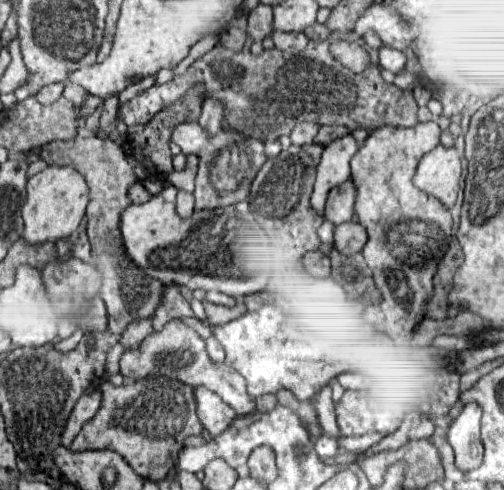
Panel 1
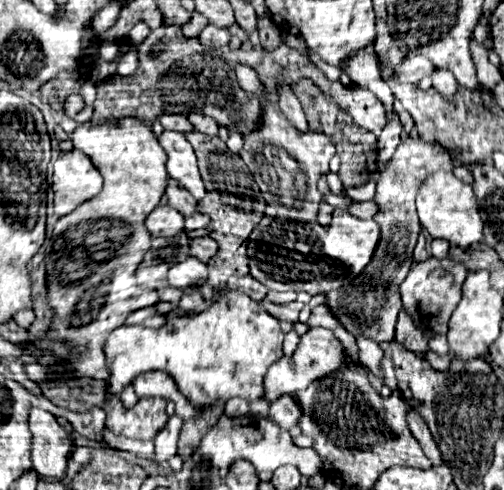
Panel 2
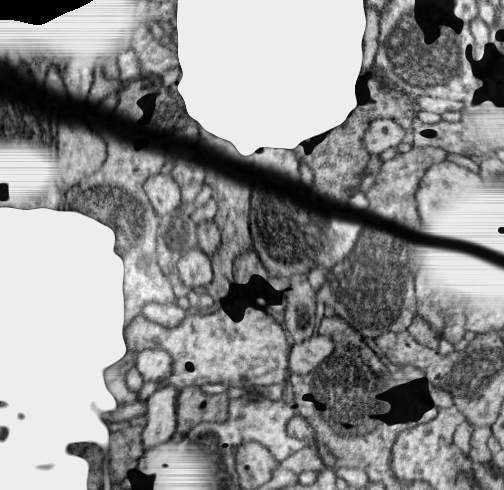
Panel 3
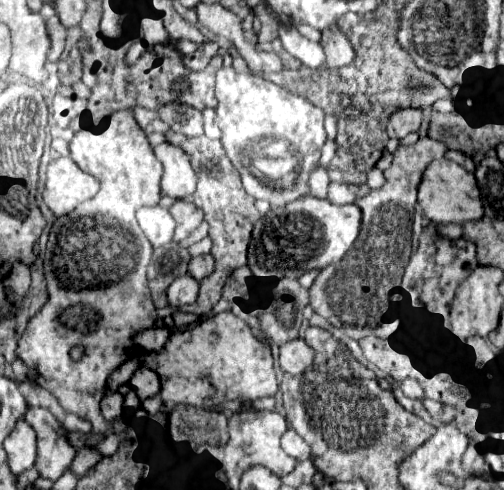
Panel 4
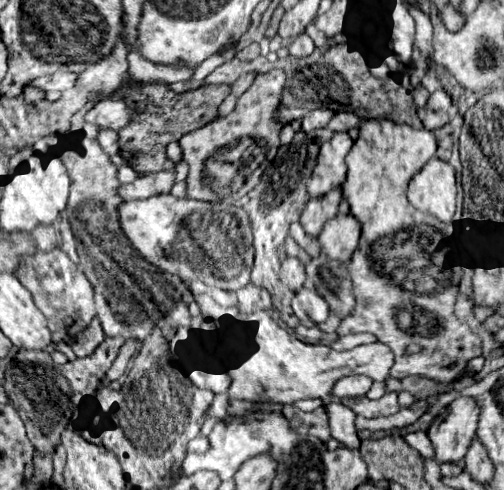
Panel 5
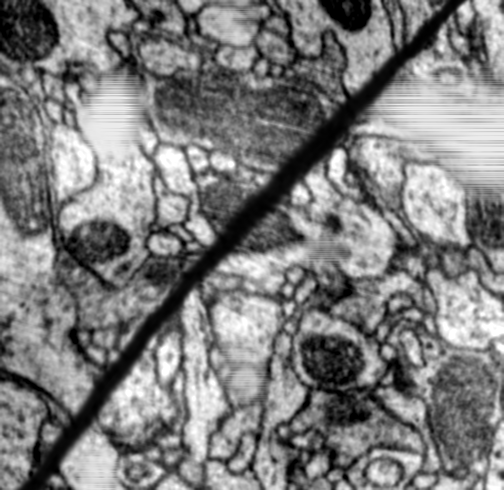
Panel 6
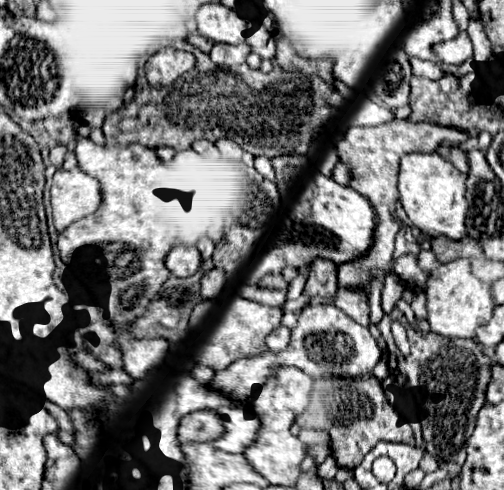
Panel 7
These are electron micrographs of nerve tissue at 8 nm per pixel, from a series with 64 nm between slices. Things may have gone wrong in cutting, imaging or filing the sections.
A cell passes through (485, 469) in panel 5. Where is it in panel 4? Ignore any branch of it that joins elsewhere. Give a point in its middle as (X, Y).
(21, 445)

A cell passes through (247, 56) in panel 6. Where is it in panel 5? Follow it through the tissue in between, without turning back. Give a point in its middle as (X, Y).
(301, 47)

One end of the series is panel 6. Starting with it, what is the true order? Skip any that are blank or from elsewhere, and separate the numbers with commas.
6, 7, 1, 2, 5, 3, 4

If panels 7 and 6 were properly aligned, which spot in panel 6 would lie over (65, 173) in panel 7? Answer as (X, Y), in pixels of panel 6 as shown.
(65, 135)

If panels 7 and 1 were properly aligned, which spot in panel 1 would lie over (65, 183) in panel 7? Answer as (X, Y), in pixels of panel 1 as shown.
(449, 155)

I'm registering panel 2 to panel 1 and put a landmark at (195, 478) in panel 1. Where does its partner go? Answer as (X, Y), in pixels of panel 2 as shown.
(308, 480)

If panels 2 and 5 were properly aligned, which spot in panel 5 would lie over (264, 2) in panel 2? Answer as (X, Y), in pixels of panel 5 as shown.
(255, 15)

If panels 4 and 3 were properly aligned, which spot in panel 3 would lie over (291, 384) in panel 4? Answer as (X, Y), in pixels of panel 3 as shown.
(302, 376)

